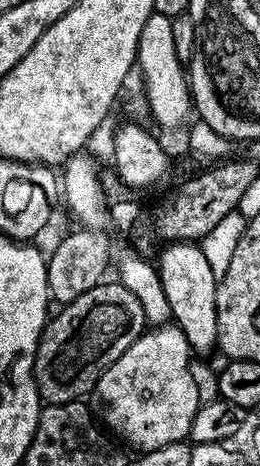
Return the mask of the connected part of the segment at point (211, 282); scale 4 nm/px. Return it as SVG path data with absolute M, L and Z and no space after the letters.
M169 243L159 260L163 295L171 307L171 318L181 328L190 350L197 355L214 352L217 343L217 308L215 295L219 278L211 271L207 255L197 243Z

